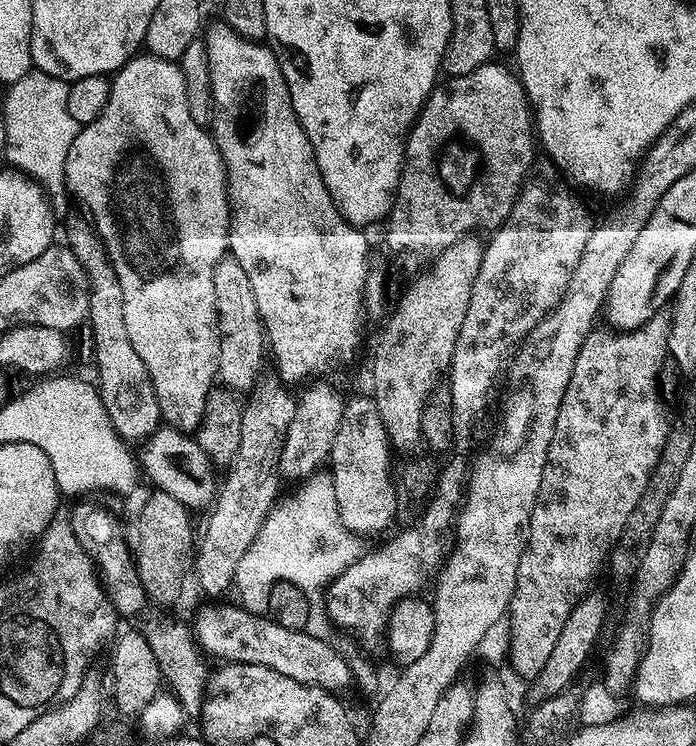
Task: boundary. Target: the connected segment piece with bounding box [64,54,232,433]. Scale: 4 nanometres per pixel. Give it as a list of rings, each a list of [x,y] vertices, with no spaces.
[[[137,54],[122,65],[120,71],[111,77],[110,98],[106,98],[106,107],[102,110],[102,114],[98,114],[98,118],[94,118],[94,122],[81,127],[80,133],[76,135],[74,142],[70,146],[70,154],[66,154],[64,187],[67,195],[69,197],[72,195],[76,200],[81,200],[84,203],[85,210],[92,215],[91,227],[99,237],[101,244],[104,245],[104,250],[114,266],[114,274],[118,274],[118,283],[122,286],[122,302],[124,303],[124,309],[128,312],[126,314],[126,334],[130,334],[130,342],[134,342],[134,350],[138,350],[138,358],[142,358],[142,362],[146,362],[146,370],[150,374],[150,382],[154,386],[154,394],[158,398],[158,406],[160,407],[163,423],[173,428],[179,428],[182,432],[191,433],[200,424],[204,407],[206,407],[207,396],[211,394],[214,385],[217,383],[220,370],[220,333],[216,331],[216,307],[214,306],[214,268],[218,266],[220,260],[225,259],[228,252],[228,232],[232,229],[232,210],[228,199],[228,174],[224,171],[224,159],[216,145],[215,136],[212,135],[205,125],[194,122],[194,118],[190,115],[190,102],[186,102],[186,78],[182,78],[182,70],[179,63],[163,60],[151,54]]]

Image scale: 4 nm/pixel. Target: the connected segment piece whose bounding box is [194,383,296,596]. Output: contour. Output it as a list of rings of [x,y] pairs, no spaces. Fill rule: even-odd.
[[[276,384],[257,387],[254,392],[256,400],[243,405],[237,454],[227,465],[228,473],[225,476],[223,473],[218,495],[207,513],[204,537],[201,540],[199,537],[194,552],[196,584],[208,596],[220,596],[227,588],[229,591],[233,587],[242,554],[250,550],[254,538],[258,538],[258,530],[262,530],[264,519],[278,500],[276,491],[282,485],[280,451],[286,430],[290,430],[290,422],[294,422],[296,400],[288,394],[287,387]]]

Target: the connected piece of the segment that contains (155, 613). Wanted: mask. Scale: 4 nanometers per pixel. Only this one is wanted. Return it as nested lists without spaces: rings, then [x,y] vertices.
[[[150,602],[137,614],[136,620],[140,632],[150,643],[154,658],[158,660],[163,681],[167,687],[169,684],[169,691],[182,706],[185,717],[190,720],[199,719],[203,715],[204,702],[207,697],[210,667],[208,668],[205,662],[207,659],[197,643],[191,625],[174,618],[176,610],[170,604]]]

